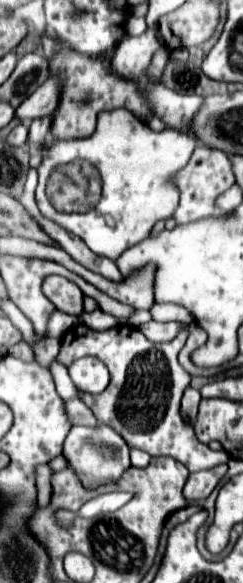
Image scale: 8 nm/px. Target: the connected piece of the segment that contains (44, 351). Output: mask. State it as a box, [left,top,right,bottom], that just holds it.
[34,338,60,366]

